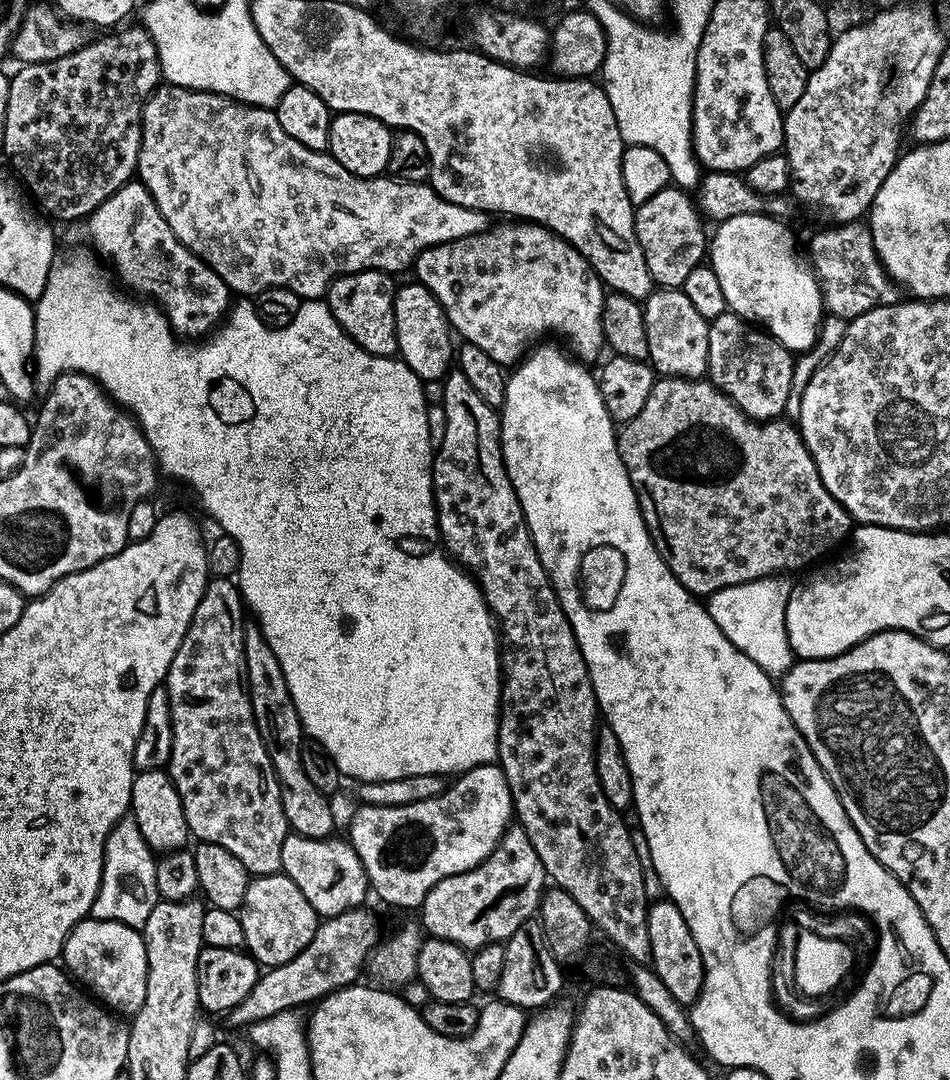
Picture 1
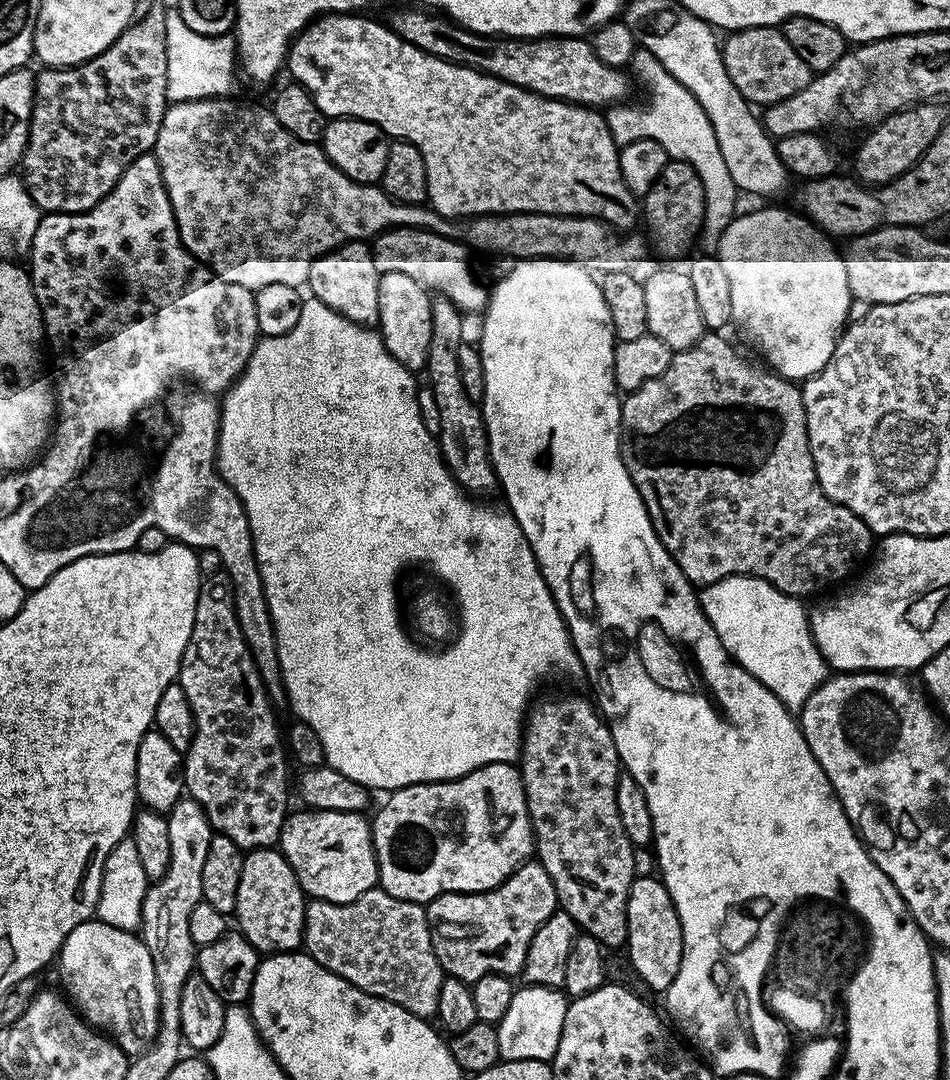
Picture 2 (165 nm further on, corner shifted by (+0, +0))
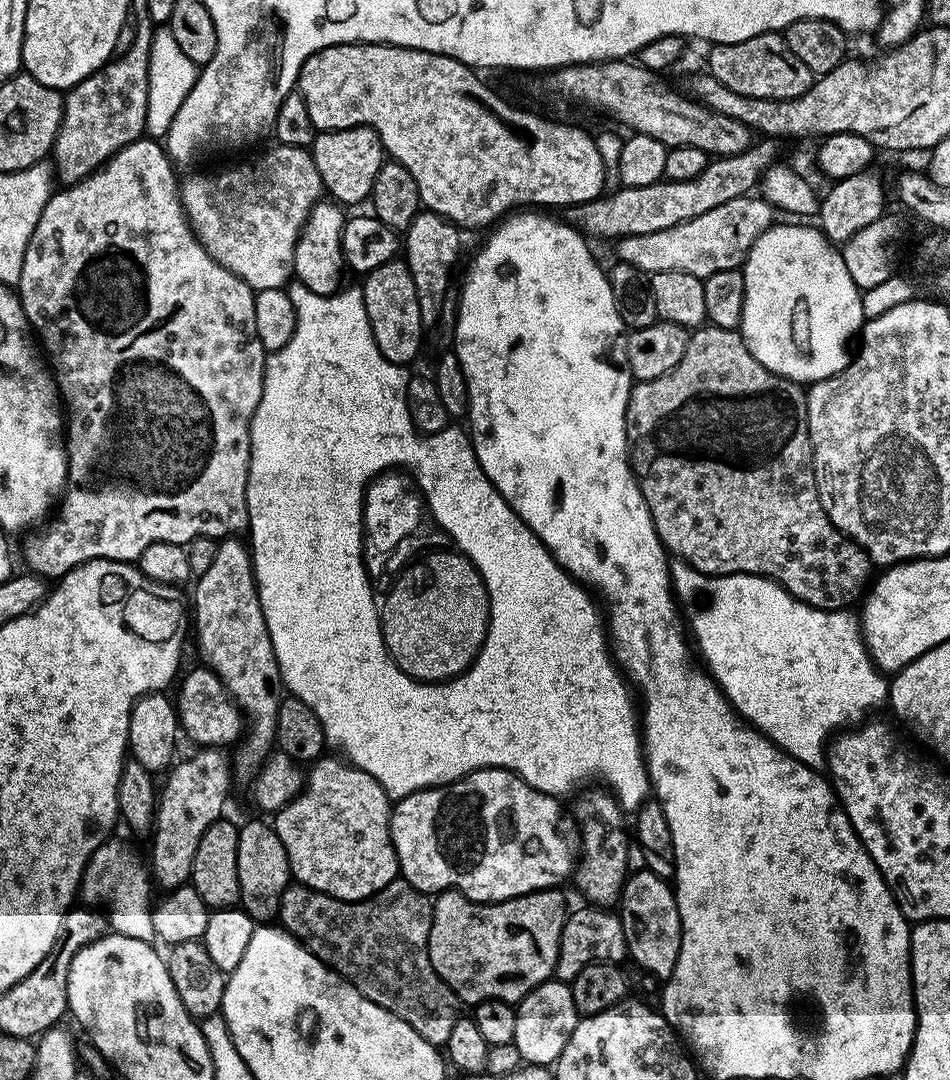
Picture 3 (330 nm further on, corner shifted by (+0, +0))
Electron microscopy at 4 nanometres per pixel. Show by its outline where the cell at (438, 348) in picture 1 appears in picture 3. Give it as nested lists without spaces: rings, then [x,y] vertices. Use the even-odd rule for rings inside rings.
[[[400,258],[391,260],[367,273],[363,280],[364,305],[378,350],[390,362],[408,366],[420,352],[420,331],[425,331],[426,326],[420,320],[418,294],[414,294],[414,278],[410,278],[407,264]]]

